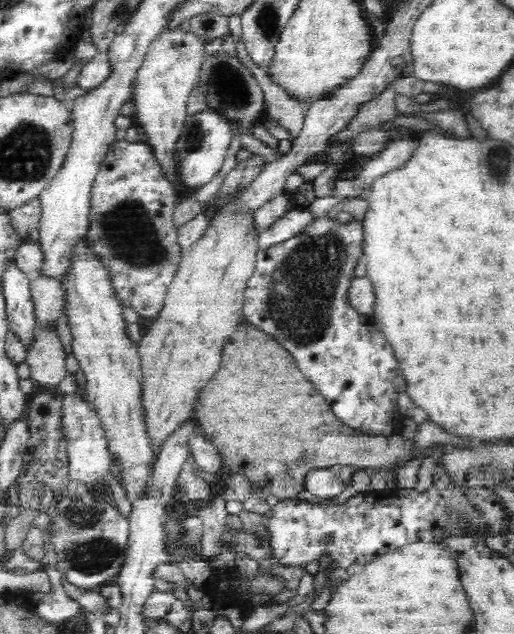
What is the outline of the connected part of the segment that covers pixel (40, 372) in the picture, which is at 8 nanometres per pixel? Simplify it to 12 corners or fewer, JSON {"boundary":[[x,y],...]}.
{"boundary":[[55,331],[28,346],[30,380],[55,390],[68,376]]}

